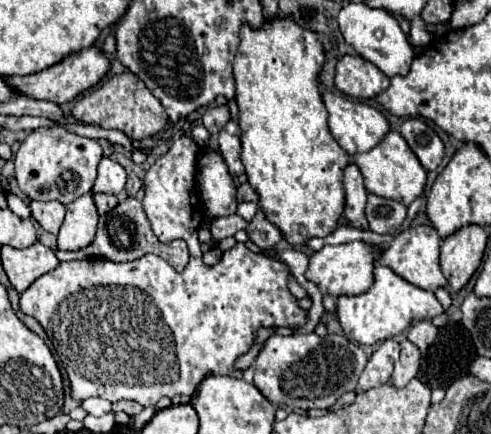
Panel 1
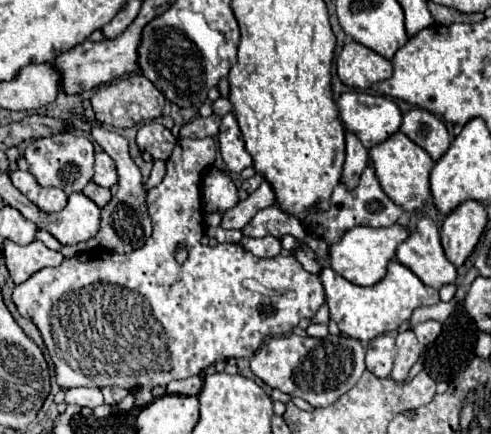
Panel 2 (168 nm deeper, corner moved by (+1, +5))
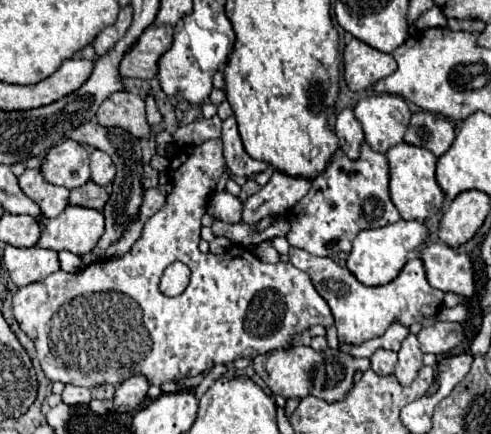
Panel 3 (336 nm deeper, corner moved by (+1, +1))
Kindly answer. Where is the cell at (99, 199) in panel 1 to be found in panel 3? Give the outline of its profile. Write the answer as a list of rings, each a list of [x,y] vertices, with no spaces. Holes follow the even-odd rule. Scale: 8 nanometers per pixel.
[[[92,180],[82,186],[82,188],[74,188],[70,192],[70,204],[76,204],[76,206],[86,206],[86,208],[94,208],[94,210],[102,210],[108,202],[108,192],[94,184]]]

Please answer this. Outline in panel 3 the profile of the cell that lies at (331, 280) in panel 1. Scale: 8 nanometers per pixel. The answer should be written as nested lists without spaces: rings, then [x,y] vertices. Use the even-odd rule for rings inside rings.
[[[398,220],[384,228],[362,230],[352,242],[352,250],[348,252],[346,268],[354,274],[354,278],[358,278],[358,282],[362,282],[366,286],[388,284],[402,270],[408,254],[412,250],[416,250],[426,240],[426,236],[428,236],[428,228],[418,220]]]

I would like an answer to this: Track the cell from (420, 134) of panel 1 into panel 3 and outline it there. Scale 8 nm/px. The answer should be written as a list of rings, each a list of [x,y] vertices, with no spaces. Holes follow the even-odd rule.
[[[416,112],[408,124],[404,142],[426,148],[436,158],[440,158],[454,142],[454,126],[438,114]]]

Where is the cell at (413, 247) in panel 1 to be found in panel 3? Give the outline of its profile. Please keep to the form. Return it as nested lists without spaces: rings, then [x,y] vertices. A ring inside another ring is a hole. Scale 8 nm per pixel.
[[[436,242],[420,250],[420,258],[426,270],[426,278],[436,290],[454,292],[466,298],[474,294],[474,270],[466,254]]]

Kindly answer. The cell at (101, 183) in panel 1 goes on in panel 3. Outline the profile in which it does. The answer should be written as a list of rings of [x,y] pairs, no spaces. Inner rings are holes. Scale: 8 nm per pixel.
[[[94,150],[94,154],[90,156],[90,170],[92,170],[92,180],[98,184],[98,186],[106,186],[114,180],[114,164],[110,160],[110,156],[102,150]]]

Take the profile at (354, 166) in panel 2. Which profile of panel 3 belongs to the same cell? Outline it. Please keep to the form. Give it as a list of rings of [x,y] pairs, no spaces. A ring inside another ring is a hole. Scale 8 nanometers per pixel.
[[[346,108],[338,114],[336,136],[340,140],[340,150],[350,160],[358,160],[358,154],[360,154],[360,148],[364,142],[364,134],[362,134],[362,126],[358,124],[358,120],[352,114],[352,108]]]

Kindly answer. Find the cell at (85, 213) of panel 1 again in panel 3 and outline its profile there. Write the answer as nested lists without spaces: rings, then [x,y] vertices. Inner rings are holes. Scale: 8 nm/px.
[[[66,206],[66,210],[56,218],[38,218],[42,236],[38,240],[40,248],[50,250],[70,250],[72,254],[90,252],[100,236],[104,234],[104,218],[100,210],[84,206]]]

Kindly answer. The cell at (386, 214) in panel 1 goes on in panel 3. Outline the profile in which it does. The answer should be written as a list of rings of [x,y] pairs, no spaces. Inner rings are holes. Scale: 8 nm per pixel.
[[[364,142],[362,150],[360,150],[360,158],[356,162],[348,160],[342,150],[338,150],[332,156],[332,162],[328,164],[326,172],[320,174],[308,194],[294,206],[288,210],[286,220],[292,224],[286,240],[290,242],[290,246],[302,248],[310,254],[316,256],[336,256],[338,252],[350,252],[352,248],[352,240],[356,238],[356,234],[364,228],[382,228],[388,224],[394,224],[400,220],[400,212],[396,210],[396,206],[390,200],[390,192],[388,192],[388,162],[384,154],[378,154],[374,150],[370,150],[370,146]]]

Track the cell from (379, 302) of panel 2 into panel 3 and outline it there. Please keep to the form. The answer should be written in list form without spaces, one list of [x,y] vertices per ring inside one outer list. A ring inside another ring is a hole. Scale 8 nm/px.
[[[290,248],[288,256],[296,268],[308,272],[318,294],[328,302],[334,314],[334,326],[338,330],[340,342],[362,344],[366,340],[382,336],[394,322],[410,326],[420,322],[424,316],[436,314],[442,308],[444,292],[428,284],[420,258],[410,258],[396,280],[382,286],[364,286],[344,266],[332,262],[330,258],[312,256],[302,248]]]

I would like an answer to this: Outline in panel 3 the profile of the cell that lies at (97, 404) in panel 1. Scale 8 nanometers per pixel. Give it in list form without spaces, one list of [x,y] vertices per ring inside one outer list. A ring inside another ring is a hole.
[[[68,384],[62,392],[62,402],[68,404],[68,406],[74,406],[74,404],[88,404],[92,400],[90,396],[90,390],[88,388],[80,388],[80,386],[72,386]]]

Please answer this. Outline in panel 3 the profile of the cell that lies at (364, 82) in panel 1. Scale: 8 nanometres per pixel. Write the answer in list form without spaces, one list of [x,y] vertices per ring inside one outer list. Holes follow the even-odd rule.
[[[352,38],[344,48],[344,80],[350,90],[360,92],[370,88],[380,78],[396,70],[392,54],[378,52],[376,48]]]

